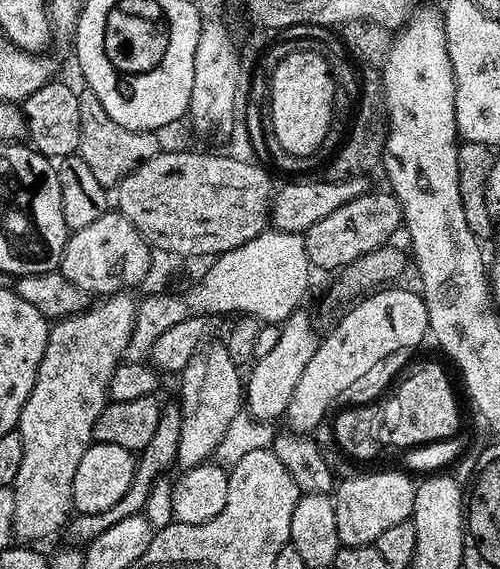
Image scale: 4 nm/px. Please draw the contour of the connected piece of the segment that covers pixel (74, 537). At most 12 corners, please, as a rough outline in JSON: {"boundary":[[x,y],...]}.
{"boundary":[[165,405],[139,451],[126,494],[105,511],[73,513],[69,543],[93,542],[141,513],[155,482],[176,466],[179,405]]}

